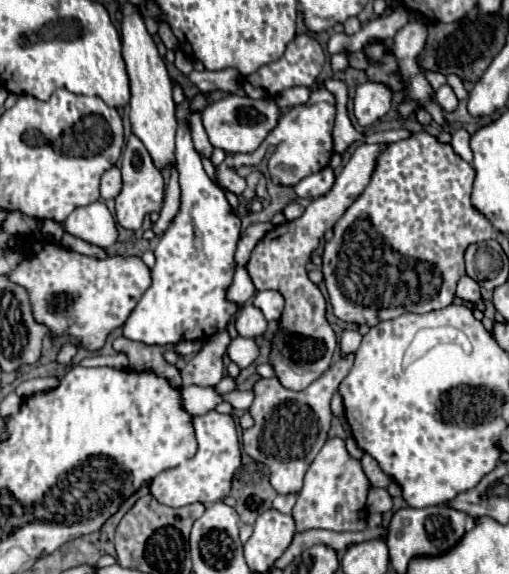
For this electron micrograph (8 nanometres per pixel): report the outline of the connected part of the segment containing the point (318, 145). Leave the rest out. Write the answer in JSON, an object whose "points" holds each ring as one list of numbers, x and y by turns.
{"points":[[326,88,312,90,310,100,306,104,294,106,286,114,282,114,282,122,276,124,276,128,266,136,266,140,260,144,258,150,254,150,252,154,226,154,224,162,216,166,218,186,220,186,222,170,236,170,240,166,258,166,270,146,276,146,270,158,270,168,272,168,272,180,278,186,296,186,302,178,326,168,334,152,332,150,332,128,334,128,334,116,336,116,334,104,336,100]]}

